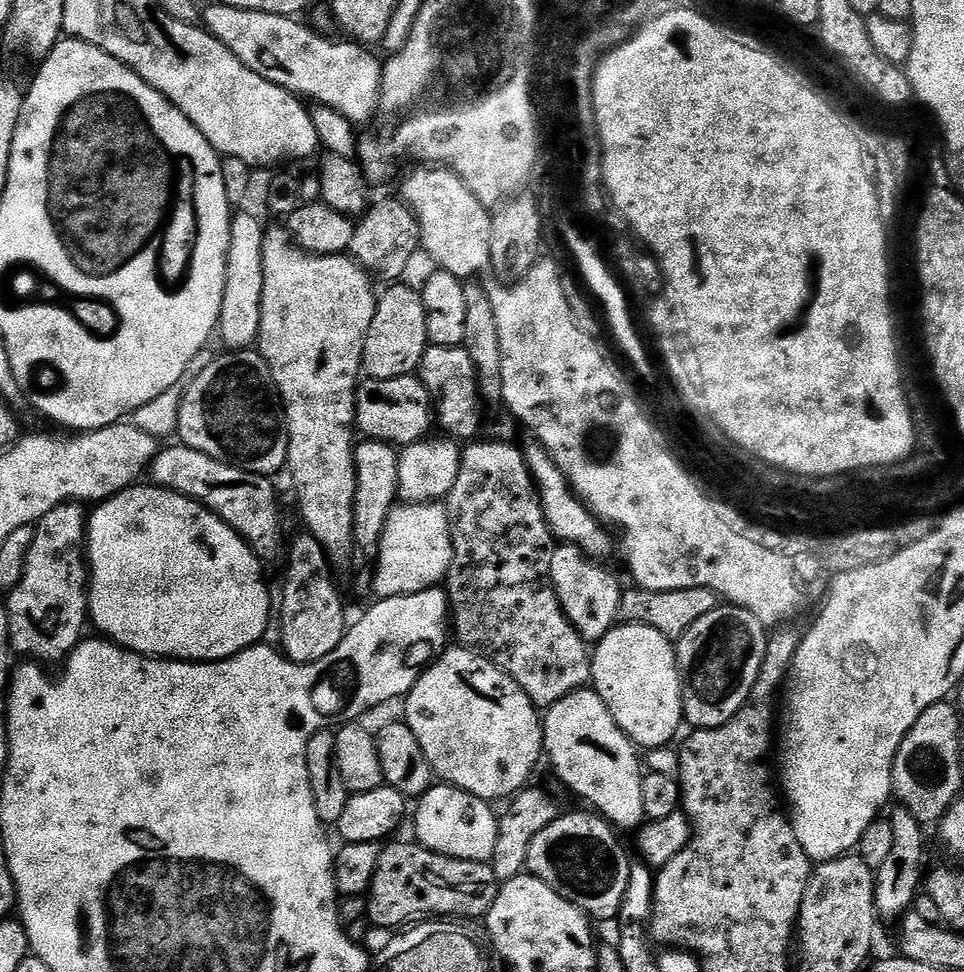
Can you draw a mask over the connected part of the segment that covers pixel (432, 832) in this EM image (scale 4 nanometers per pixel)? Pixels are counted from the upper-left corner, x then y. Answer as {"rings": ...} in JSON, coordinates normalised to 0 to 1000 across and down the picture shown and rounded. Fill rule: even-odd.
{"rings":[[[460,805],[449,806],[441,819],[432,827],[432,860],[439,872],[467,883],[479,883],[488,887],[509,886],[512,866],[517,866],[516,836],[510,836],[511,828],[478,811]]]}

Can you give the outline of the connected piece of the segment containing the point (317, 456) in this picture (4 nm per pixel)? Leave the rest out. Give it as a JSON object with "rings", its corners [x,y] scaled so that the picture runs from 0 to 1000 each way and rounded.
{"rings":[[[279,234],[274,240],[272,253],[272,274],[274,275],[274,293],[272,294],[272,315],[270,316],[270,344],[268,361],[270,367],[282,386],[282,394],[286,396],[287,404],[295,422],[295,434],[299,437],[299,475],[297,486],[303,489],[303,502],[307,505],[307,519],[311,522],[311,531],[315,534],[314,542],[334,562],[340,572],[340,578],[345,585],[361,584],[365,580],[365,571],[370,571],[371,565],[367,558],[367,508],[369,507],[369,466],[367,464],[366,437],[369,435],[369,400],[376,387],[376,371],[378,368],[378,349],[384,340],[384,331],[388,331],[388,319],[392,308],[391,297],[386,297],[387,285],[379,280],[364,262],[350,261],[346,263],[329,263],[316,259],[306,250],[298,236]]]}

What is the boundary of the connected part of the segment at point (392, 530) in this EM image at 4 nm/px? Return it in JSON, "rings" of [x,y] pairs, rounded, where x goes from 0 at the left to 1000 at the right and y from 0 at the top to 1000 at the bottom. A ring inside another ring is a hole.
{"rings":[[[412,517],[402,531],[398,548],[394,555],[393,565],[388,573],[388,592],[386,605],[391,614],[424,613],[443,605],[453,604],[464,594],[469,577],[469,546],[465,536],[464,526],[455,517],[424,519]]]}

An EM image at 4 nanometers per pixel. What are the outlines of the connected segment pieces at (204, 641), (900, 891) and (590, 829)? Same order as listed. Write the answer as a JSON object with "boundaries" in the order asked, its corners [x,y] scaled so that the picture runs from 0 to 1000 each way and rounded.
{"boundaries":[[[[138,500],[130,502],[120,510],[115,510],[112,514],[103,515],[99,520],[100,523],[89,535],[89,579],[93,585],[93,600],[91,602],[91,633],[93,635],[94,645],[100,645],[105,655],[111,656],[118,663],[126,663],[127,666],[133,667],[136,671],[142,671],[148,675],[161,675],[168,679],[194,679],[196,681],[219,681],[221,679],[233,679],[243,673],[247,673],[251,669],[261,666],[262,663],[271,662],[274,658],[274,650],[278,647],[278,637],[284,628],[284,617],[278,614],[278,605],[274,602],[274,588],[272,578],[261,569],[261,564],[246,549],[241,542],[234,537],[230,537],[228,531],[222,530],[221,527],[212,519],[207,519],[203,514],[199,514],[195,510],[190,510],[184,506],[177,506],[174,502],[163,502],[161,500],[152,500],[154,502],[145,502],[146,500]]],[[[933,829],[920,841],[926,856],[925,872],[919,887],[908,894],[909,906],[909,941],[914,948],[933,948],[949,931],[952,919],[956,914],[959,893],[959,856],[956,846],[944,837],[944,833]]],[[[593,835],[590,840],[589,836],[583,837],[578,844],[571,846],[566,854],[561,854],[554,861],[554,866],[550,866],[547,896],[566,907],[566,912],[571,912],[571,916],[575,916],[583,924],[587,924],[587,928],[603,934],[615,948],[638,948],[642,943],[645,924],[649,920],[649,907],[654,907],[657,886],[651,885],[650,879],[647,878],[647,872],[639,861],[640,853],[626,840],[610,835]]]]}

